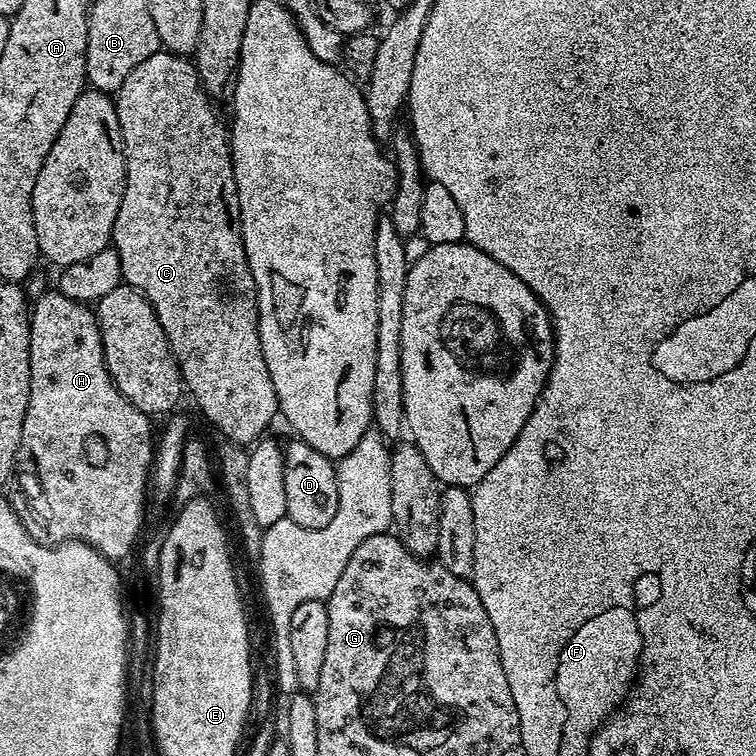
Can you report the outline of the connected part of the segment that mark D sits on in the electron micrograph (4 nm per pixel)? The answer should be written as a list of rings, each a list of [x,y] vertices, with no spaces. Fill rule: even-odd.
[[[292,438],[284,448],[284,481],[287,519],[310,530],[330,526],[340,505],[340,480],[336,476],[336,464],[333,461],[311,448],[306,441]]]

